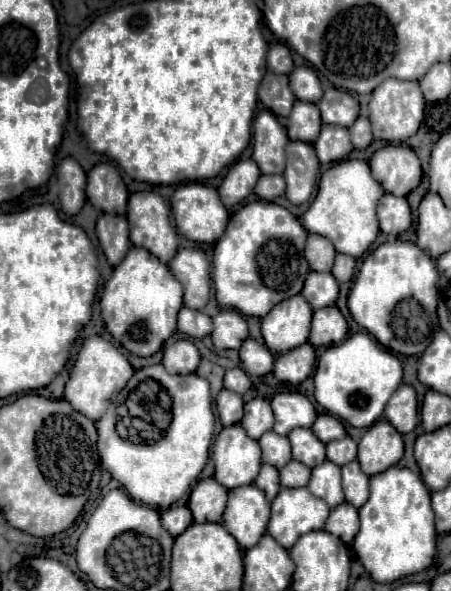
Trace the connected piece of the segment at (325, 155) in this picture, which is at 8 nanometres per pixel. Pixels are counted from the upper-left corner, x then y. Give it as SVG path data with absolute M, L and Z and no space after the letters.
M324 125L320 131L320 137L314 143L314 149L316 149L320 163L328 165L338 159L344 159L354 147L350 143L350 133L346 127Z

